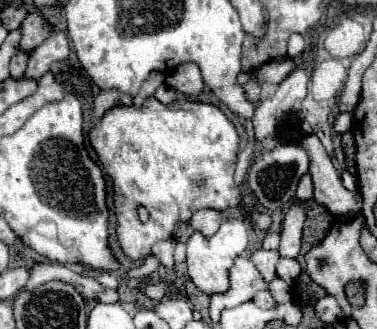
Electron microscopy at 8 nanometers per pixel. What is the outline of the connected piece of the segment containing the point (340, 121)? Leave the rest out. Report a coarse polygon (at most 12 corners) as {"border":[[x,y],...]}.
{"border":[[339,112],[333,122],[335,132],[347,132],[351,128],[349,112]]}

